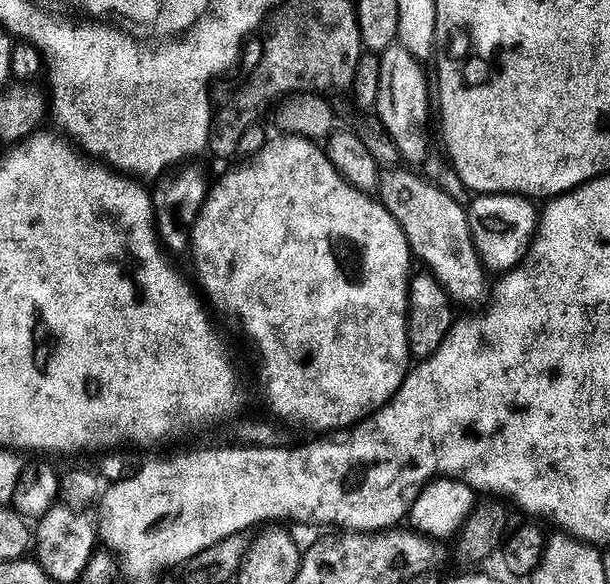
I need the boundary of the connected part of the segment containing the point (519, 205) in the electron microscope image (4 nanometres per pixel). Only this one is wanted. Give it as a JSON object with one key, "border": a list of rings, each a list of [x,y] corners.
{"border":[[[487,198],[471,202],[469,233],[476,255],[489,270],[497,269],[503,275],[516,268],[528,255],[528,248],[536,237],[538,209],[528,199]]]}

